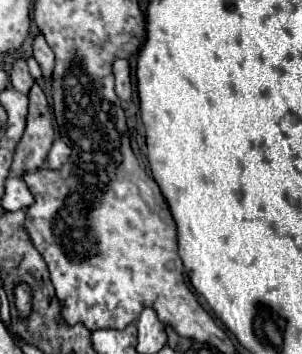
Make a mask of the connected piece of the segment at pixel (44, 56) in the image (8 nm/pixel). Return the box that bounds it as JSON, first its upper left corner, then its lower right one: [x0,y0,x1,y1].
[33,35,53,79]

